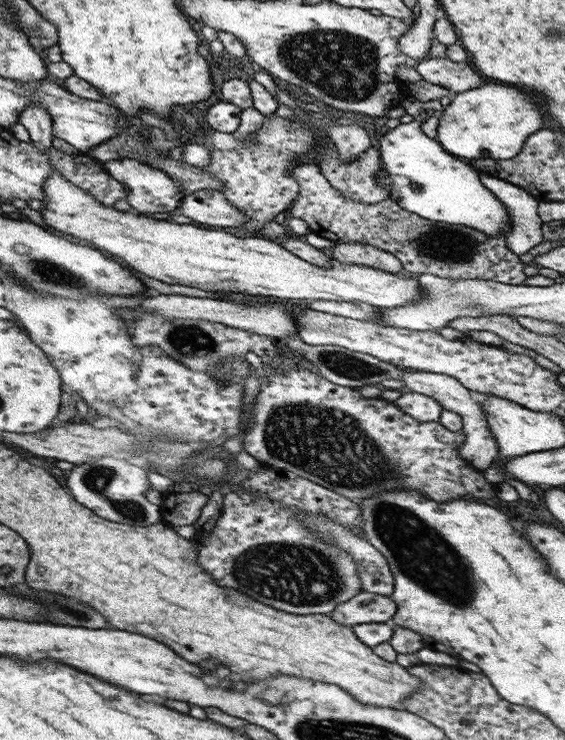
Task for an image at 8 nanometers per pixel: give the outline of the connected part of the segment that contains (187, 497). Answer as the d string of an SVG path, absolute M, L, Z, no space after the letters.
M198 490L193 492L164 491L161 493L163 502L159 504L160 522L177 528L197 520L202 506L208 507L209 500Z

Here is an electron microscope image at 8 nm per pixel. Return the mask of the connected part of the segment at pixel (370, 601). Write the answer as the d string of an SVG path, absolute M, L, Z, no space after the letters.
M361 591L337 604L327 615L341 626L352 627L355 624L390 622L393 612L395 602L390 596Z

